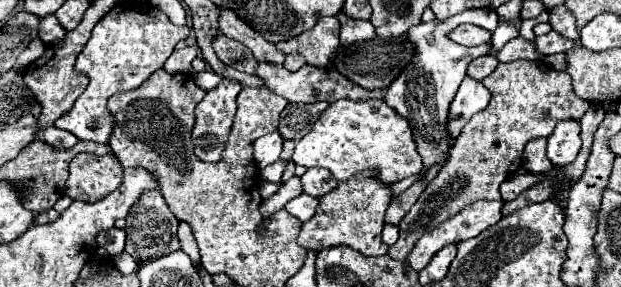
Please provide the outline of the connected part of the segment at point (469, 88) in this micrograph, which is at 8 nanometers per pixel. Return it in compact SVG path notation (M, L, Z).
M465 77L449 111L449 133L451 139L457 139L465 123L479 111L483 111L489 103L491 93L481 81L473 81L473 77Z

